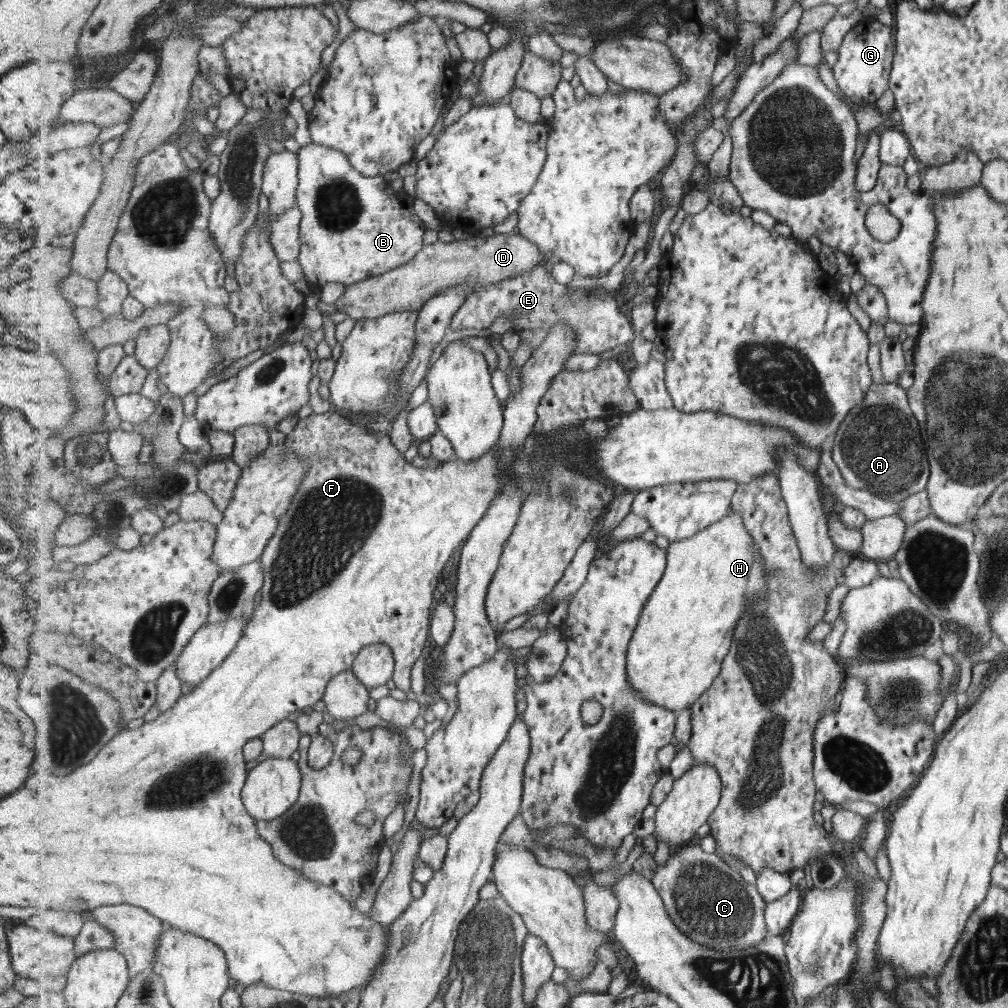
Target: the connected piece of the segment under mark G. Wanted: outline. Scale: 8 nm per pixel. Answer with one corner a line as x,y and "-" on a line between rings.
862,18
844,38
838,61
831,68
843,95
852,102
876,103
888,89
888,74
891,72
895,54
894,26
884,26
879,20

